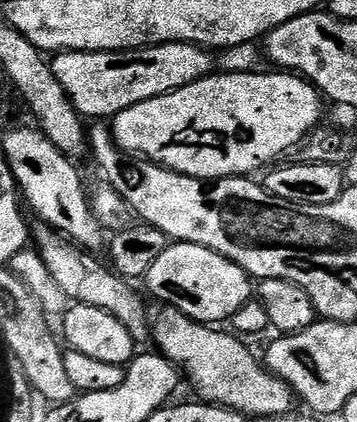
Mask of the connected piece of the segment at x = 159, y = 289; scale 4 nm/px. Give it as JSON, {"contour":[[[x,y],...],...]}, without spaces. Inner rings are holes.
{"contour":[[[173,242],[150,265],[146,276],[147,294],[161,299],[161,304],[173,307],[190,317],[193,323],[220,325],[231,320],[242,305],[246,305],[254,295],[254,283],[248,274],[234,261],[193,243]]]}

